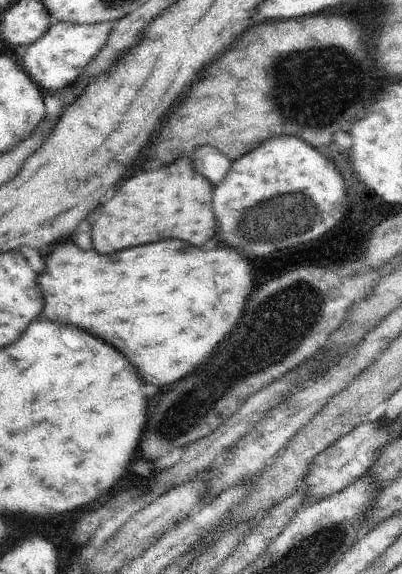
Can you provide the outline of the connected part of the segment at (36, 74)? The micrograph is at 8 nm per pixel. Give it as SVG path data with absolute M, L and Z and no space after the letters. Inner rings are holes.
M58 21L45 38L29 47L23 57L23 67L37 84L41 83L41 87L49 91L63 91L81 77L81 71L85 71L91 61L95 61L95 51L101 53L109 45L109 37L116 28L115 21L96 25Z

